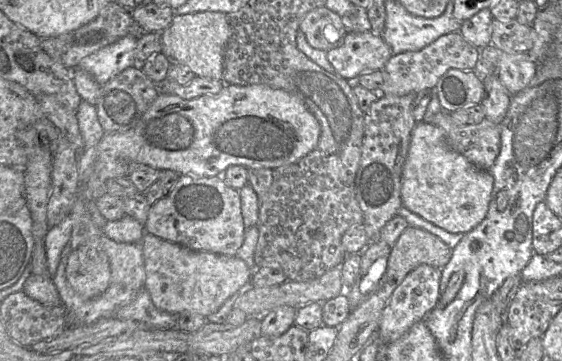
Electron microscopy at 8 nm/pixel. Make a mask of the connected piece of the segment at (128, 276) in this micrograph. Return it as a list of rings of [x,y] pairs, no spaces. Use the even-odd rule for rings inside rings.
[[[100,235],[100,243],[106,253],[111,269],[110,283],[106,291],[100,296],[84,300],[69,285],[66,279],[66,266],[71,252],[70,242],[61,252],[57,271],[52,281],[66,310],[69,326],[89,325],[102,318],[113,318],[119,308],[129,304],[137,294],[145,288],[145,271],[143,266],[142,242],[118,243],[111,238]]]

